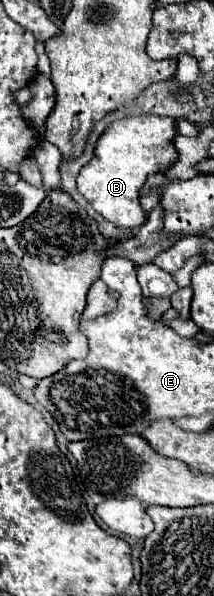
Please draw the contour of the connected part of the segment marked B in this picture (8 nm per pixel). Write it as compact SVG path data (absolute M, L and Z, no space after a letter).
M125 114L109 124L95 146L95 154L77 176L77 190L87 202L109 222L119 228L135 230L145 222L145 214L139 206L139 188L153 172L169 168L177 160L173 146L175 122L157 114Z

